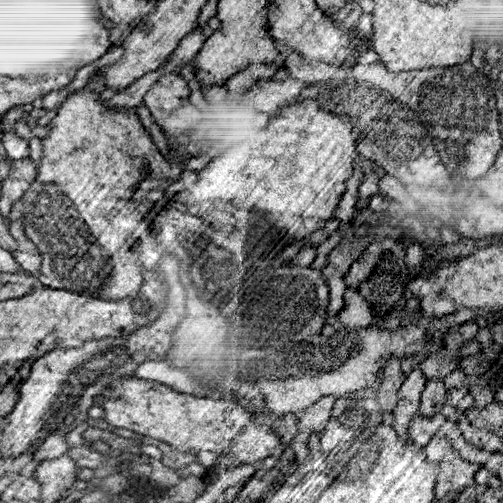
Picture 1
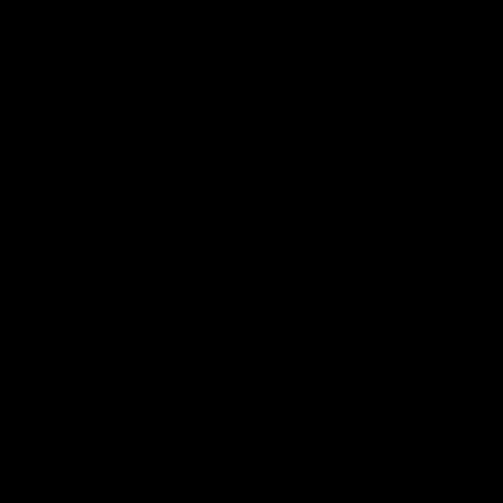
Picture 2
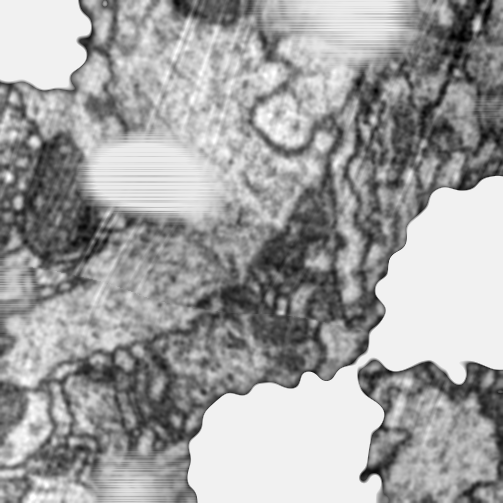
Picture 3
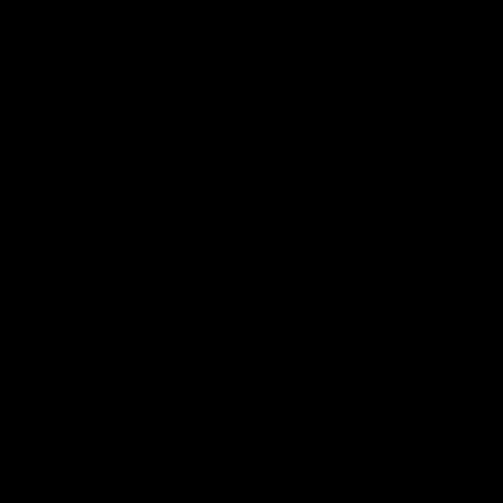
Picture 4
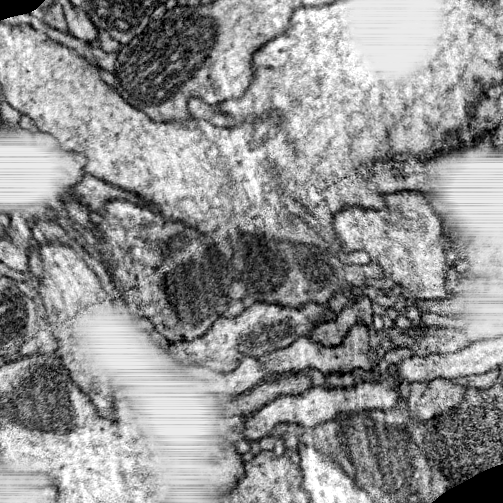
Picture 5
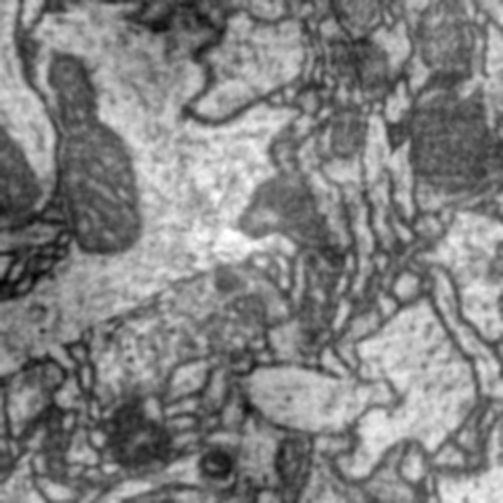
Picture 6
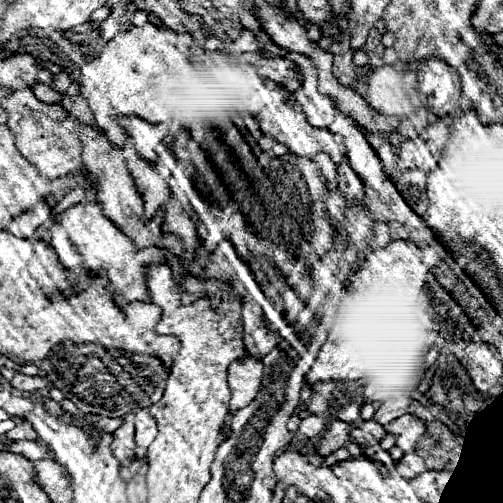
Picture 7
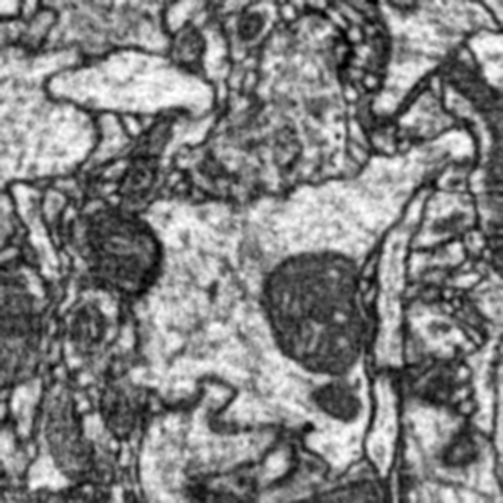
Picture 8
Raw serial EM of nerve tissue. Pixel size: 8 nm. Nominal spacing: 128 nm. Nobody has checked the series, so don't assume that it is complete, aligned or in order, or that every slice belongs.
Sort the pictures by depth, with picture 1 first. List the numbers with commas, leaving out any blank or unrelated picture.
1, 7, 5, 3, 6, 8

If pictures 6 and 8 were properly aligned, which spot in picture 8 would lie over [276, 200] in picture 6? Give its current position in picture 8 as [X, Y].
[156, 280]

